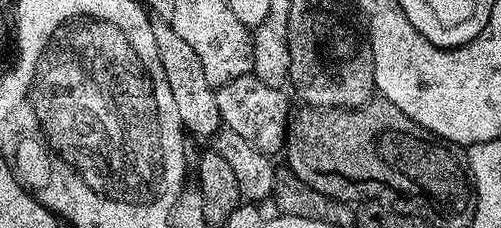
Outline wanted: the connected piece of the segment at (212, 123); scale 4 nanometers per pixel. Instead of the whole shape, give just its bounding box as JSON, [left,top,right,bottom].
[153,20,222,137]

